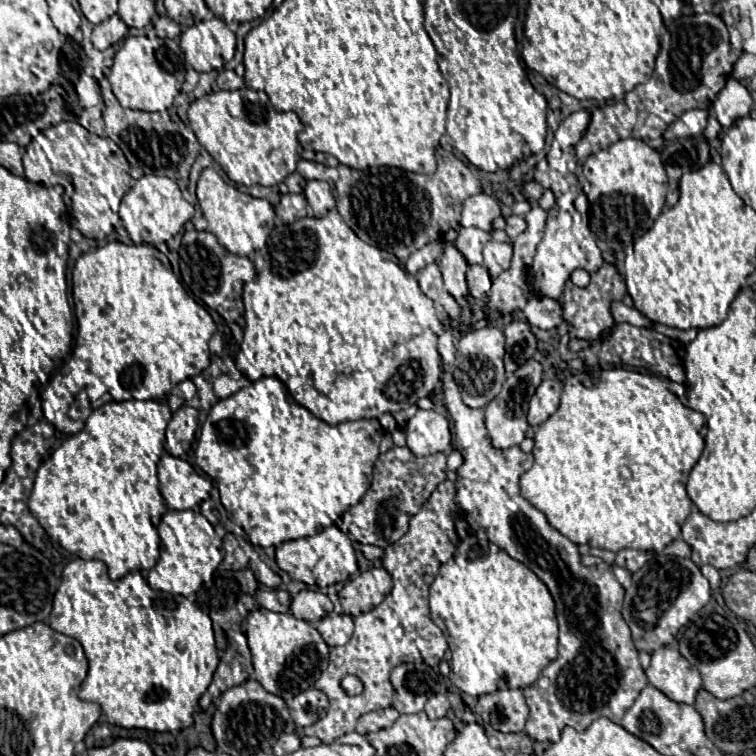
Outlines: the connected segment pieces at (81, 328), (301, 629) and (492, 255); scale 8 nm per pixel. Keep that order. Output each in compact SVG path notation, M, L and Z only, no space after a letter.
M110 241L104 247L78 257L72 279L78 326L74 351L41 393L45 419L62 433L78 433L84 429L88 415L108 401L166 399L174 385L196 377L210 365L208 339L216 331L214 319L186 293L172 273L168 258L165 256L164 266L154 255L156 249L152 245L124 245L120 241Z
M254 609L246 617L246 639L252 651L254 679L286 703L290 703L298 693L314 687L320 673L328 667L328 645L312 623L300 621L292 617L292 613Z
M490 241L484 247L484 267L488 269L492 279L496 279L502 271L510 267L510 259L512 259L512 245L508 243Z

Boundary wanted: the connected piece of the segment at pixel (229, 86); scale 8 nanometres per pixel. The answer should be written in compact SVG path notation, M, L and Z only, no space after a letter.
M224 69L218 73L217 85L220 90L237 90L244 87L244 79L238 76L234 70Z

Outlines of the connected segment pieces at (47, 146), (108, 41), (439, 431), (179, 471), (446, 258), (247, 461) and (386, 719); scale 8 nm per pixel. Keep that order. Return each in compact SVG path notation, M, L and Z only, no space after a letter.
M62 121L42 131L26 147L22 161L28 181L40 183L48 189L56 185L63 187L66 201L70 201L70 225L74 223L74 213L92 213L92 219L100 219L100 213L104 213L108 219L112 211L118 211L120 199L130 187L128 173L114 167L114 163L118 165L118 159L112 151L110 139L90 133L76 121Z
M112 15L104 23L98 23L98 25L92 27L92 43L100 51L104 51L104 49L112 47L114 43L122 41L126 35L128 35L128 27L118 15Z
M418 409L406 425L406 445L416 457L432 455L450 449L450 423L436 411Z
M168 453L160 457L158 479L160 493L170 509L194 509L210 497L212 481L208 477L200 477L188 461Z
M448 245L444 249L444 255L438 263L440 273L444 277L444 287L454 299L460 299L468 295L468 285L466 285L466 259L464 255L454 247Z
M262 377L254 383L250 383L248 387L240 389L238 393L230 395L228 399L220 399L212 409L210 409L210 415L206 419L206 423L202 425L202 431L197 440L197 447L195 449L196 465L206 473L210 475L214 481L216 481L216 487L220 491L220 499L222 499L222 505L226 507L226 511L232 513L232 519L234 523L238 523L246 535L250 537L252 545L260 545L260 547L276 547L284 541L292 541L292 539L300 539L300 537L314 536L318 531L324 529L324 513L330 517L332 521L340 519L344 511L348 511L350 507L354 507L362 497L364 493L368 491L370 487L370 481L372 481L372 467L374 467L374 461L378 457L378 445L380 445L380 439L382 439L382 425L378 423L378 419L358 419L358 421L346 421L346 423L340 423L340 425L328 425L324 423L322 419L316 419L308 409L304 409L302 405L298 405L286 391L286 387L282 385L280 379L276 377Z
M388 707L388 709L382 709L382 711L374 711L374 713L366 713L358 719L358 725L356 725L356 731L360 735L366 735L370 731L380 731L380 729L386 729L390 727L396 719L398 719L400 713L396 713L396 709Z

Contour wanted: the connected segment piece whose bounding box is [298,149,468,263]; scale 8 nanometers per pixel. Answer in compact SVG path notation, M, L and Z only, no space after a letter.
M438 149L438 169L432 175L420 175L420 173L408 173L402 169L388 169L382 167L378 169L378 173L374 171L358 171L358 169L350 169L346 165L338 165L334 169L316 163L316 161L306 161L300 159L298 161L298 173L310 181L310 179L320 179L320 181L328 181L332 185L332 191L336 193L336 205L338 205L338 213L342 215L342 219L348 223L348 227L368 245L374 245L378 249L384 249L388 253L394 253L400 263L406 263L408 255L418 251L420 247L424 247L430 241L442 239L446 231L450 229L458 229L458 219L462 213L462 203L468 197L466 187L464 187L464 173L462 169L468 169L452 151L444 151Z

